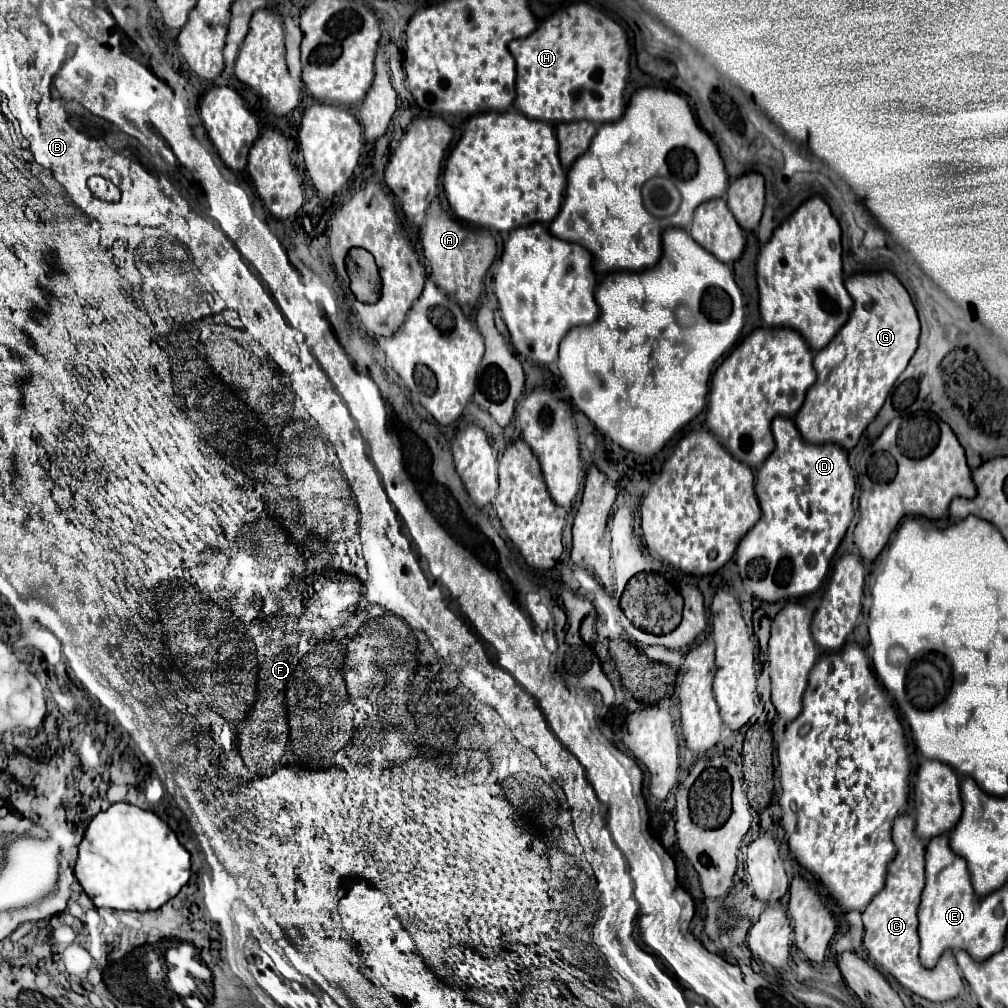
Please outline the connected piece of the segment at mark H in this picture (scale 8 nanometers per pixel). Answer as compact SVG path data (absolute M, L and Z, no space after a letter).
M570 4L546 18L530 36L508 44L516 60L514 108L544 122L614 122L624 114L630 46L624 28L590 4Z

